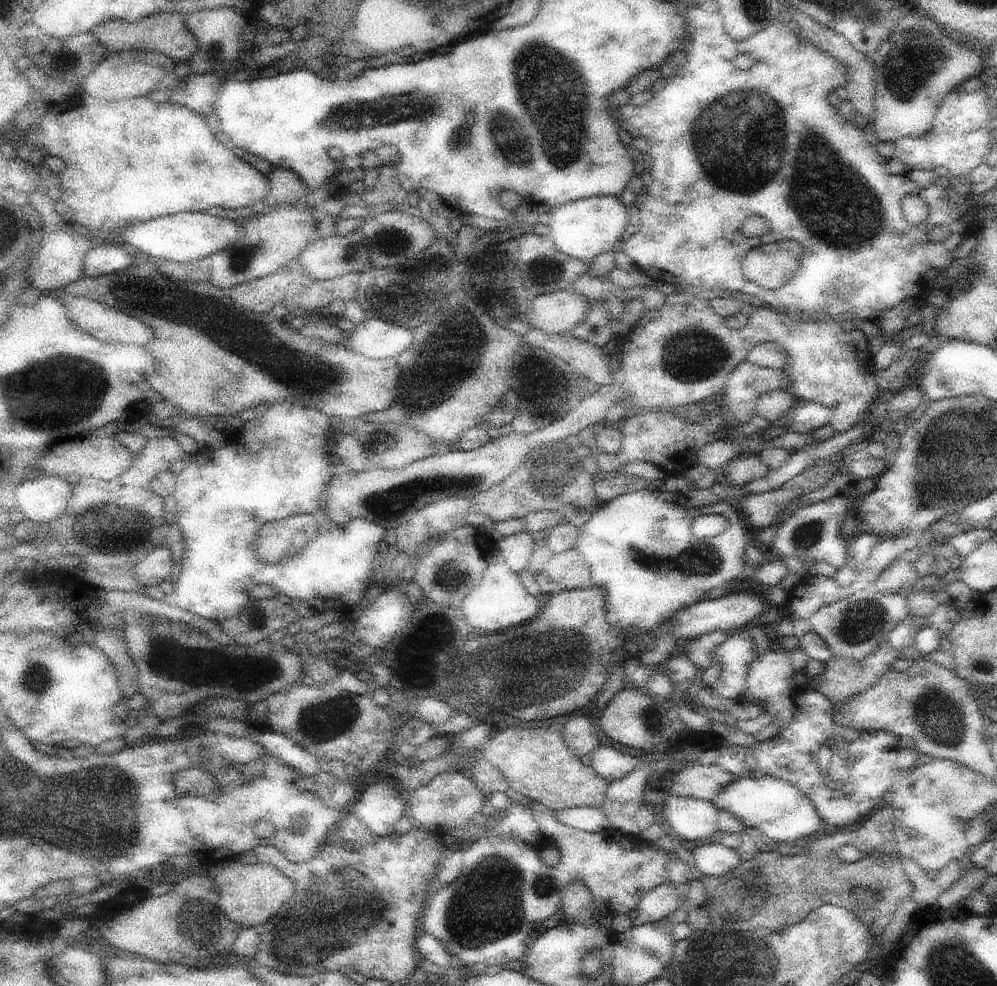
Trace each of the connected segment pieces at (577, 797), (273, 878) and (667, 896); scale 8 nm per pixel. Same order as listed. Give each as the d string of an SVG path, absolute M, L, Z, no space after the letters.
M550 724L540 726L536 730L512 726L512 728L499 728L498 732L481 748L481 755L496 768L502 771L507 783L526 796L531 801L538 801L553 811L561 811L572 807L596 807L602 809L606 800L609 782L602 778L590 765L586 766L580 757L570 752L562 738L563 726Z
M237 858L220 860L212 870L212 878L221 894L219 905L222 912L243 929L261 929L290 900L295 891L294 881L270 863L245 865Z
M672 882L661 884L647 892L637 908L639 916L632 920L634 927L639 927L650 921L657 921L672 914L674 910L683 908L683 897L678 895L676 886Z

